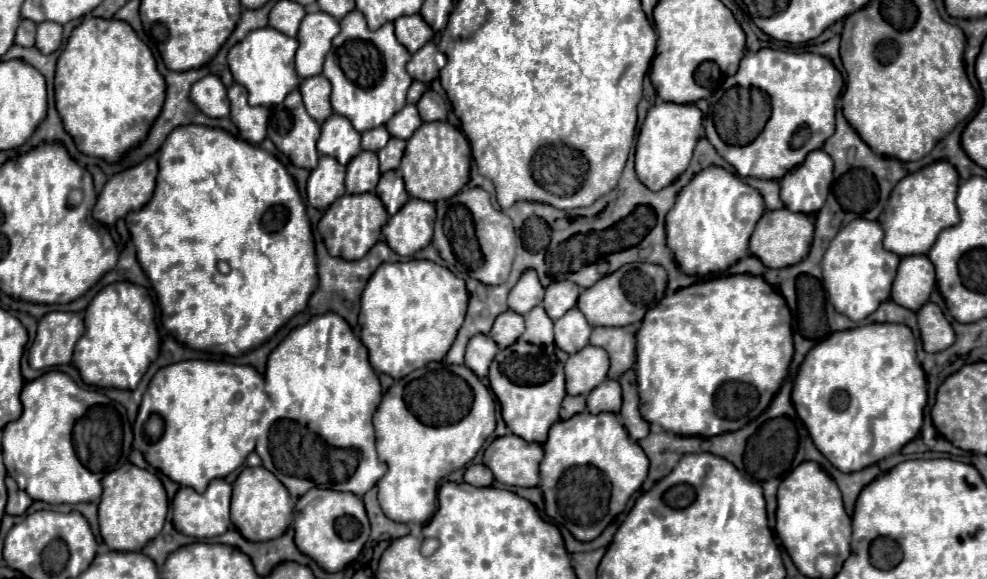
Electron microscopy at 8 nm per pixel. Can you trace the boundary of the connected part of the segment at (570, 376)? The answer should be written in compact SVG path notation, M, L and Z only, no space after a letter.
M586 345L580 353L574 353L566 361L566 393L588 395L608 375L608 353Z

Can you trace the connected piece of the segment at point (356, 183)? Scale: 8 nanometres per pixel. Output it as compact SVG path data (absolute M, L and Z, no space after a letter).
M360 151L346 169L346 193L374 191L380 179L378 157L372 151Z

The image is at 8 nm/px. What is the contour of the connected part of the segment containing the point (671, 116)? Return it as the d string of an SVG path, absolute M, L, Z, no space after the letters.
M660 101L648 109L648 115L638 133L635 149L635 171L638 179L652 191L670 185L680 173L686 171L692 151L700 139L702 113L693 103L675 104Z

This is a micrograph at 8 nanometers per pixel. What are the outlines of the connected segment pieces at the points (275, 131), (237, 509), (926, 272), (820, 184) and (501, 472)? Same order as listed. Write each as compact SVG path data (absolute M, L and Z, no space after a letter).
M292 91L280 105L270 107L270 123L268 123L268 137L274 141L274 145L290 157L290 161L296 167L314 169L318 165L318 149L316 141L320 137L320 125L306 113L302 97L298 91Z
M244 467L238 479L234 481L232 507L230 507L232 523L248 541L270 541L280 537L294 519L294 501L288 489L264 467Z
M926 255L902 257L892 283L892 301L910 311L918 311L930 299L934 285L936 275Z
M822 149L808 153L802 165L780 179L780 197L796 213L814 215L826 201L832 183L832 157Z
M514 433L496 437L484 451L484 465L490 467L494 479L514 487L536 487L538 465L544 457L542 445L528 443Z

